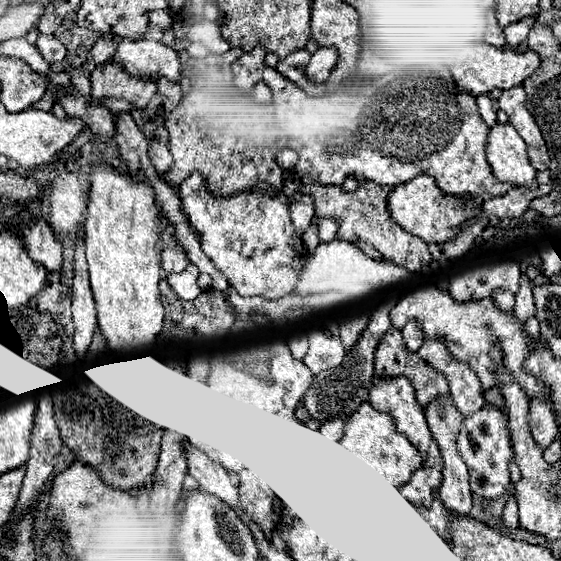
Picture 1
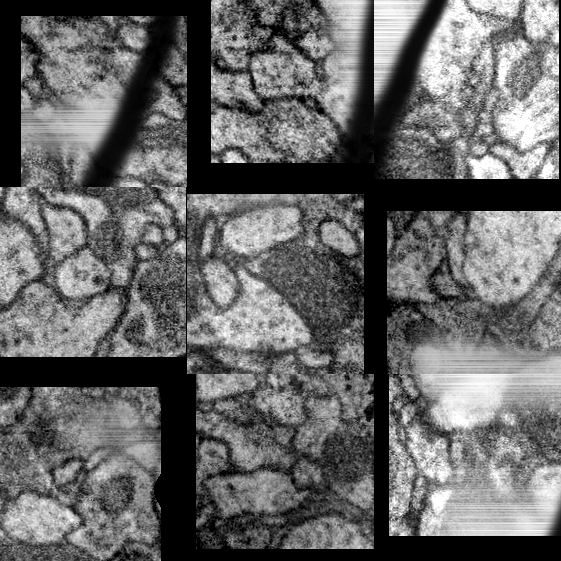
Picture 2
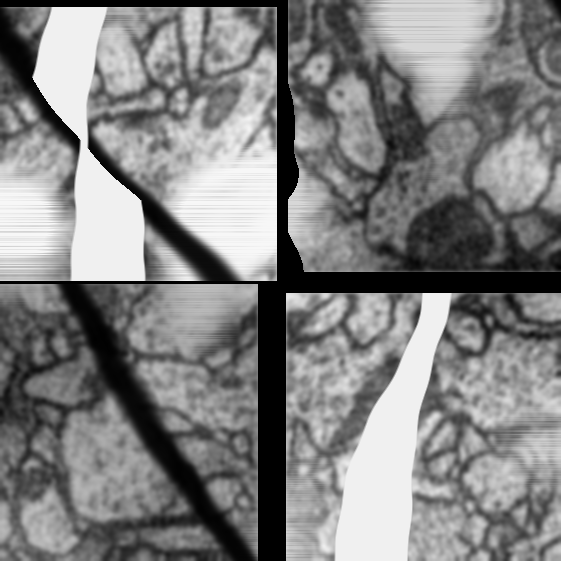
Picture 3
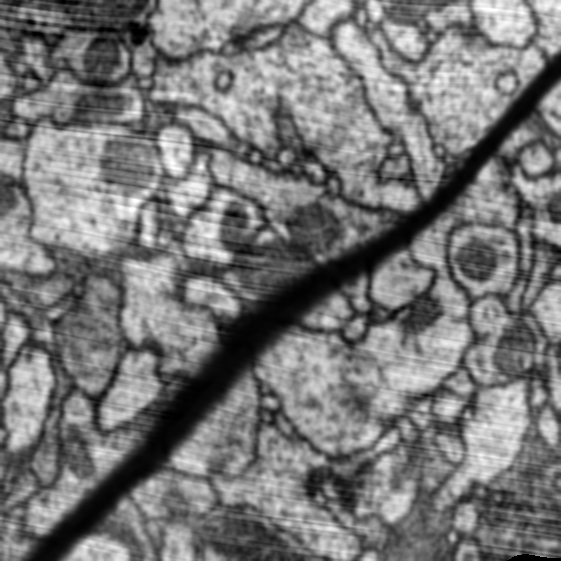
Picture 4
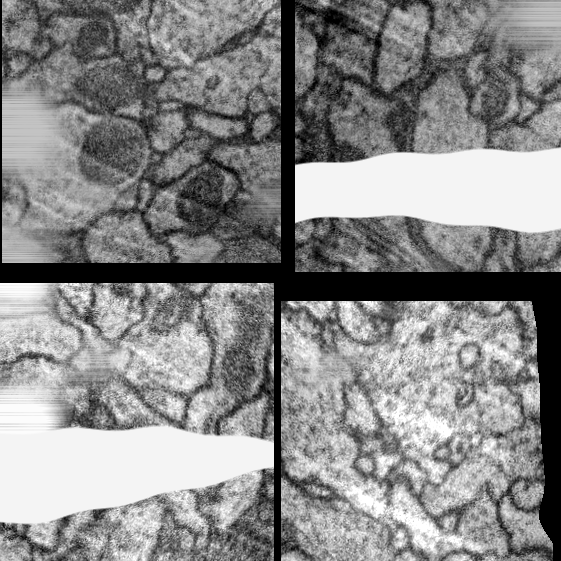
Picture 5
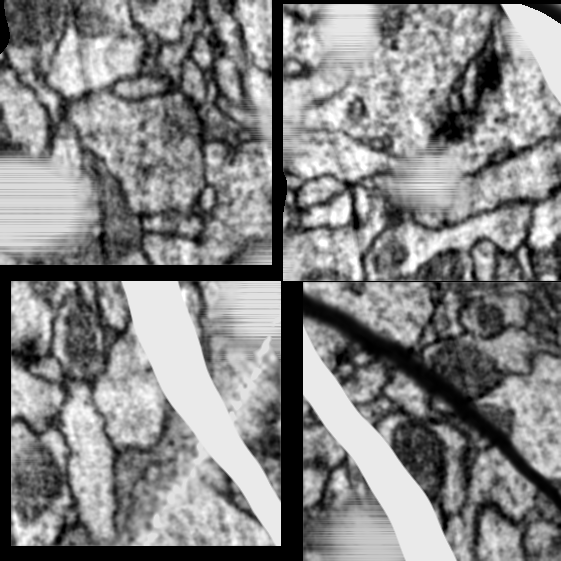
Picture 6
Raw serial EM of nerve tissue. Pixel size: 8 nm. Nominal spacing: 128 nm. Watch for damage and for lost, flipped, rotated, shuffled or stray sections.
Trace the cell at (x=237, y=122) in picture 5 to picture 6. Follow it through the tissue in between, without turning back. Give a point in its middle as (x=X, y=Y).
(x=365, y=386)

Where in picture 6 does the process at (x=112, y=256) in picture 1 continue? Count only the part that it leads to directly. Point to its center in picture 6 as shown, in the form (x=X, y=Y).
(x=523, y=425)

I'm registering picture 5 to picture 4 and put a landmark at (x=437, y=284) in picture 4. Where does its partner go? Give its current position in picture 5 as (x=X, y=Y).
(x=164, y=303)

